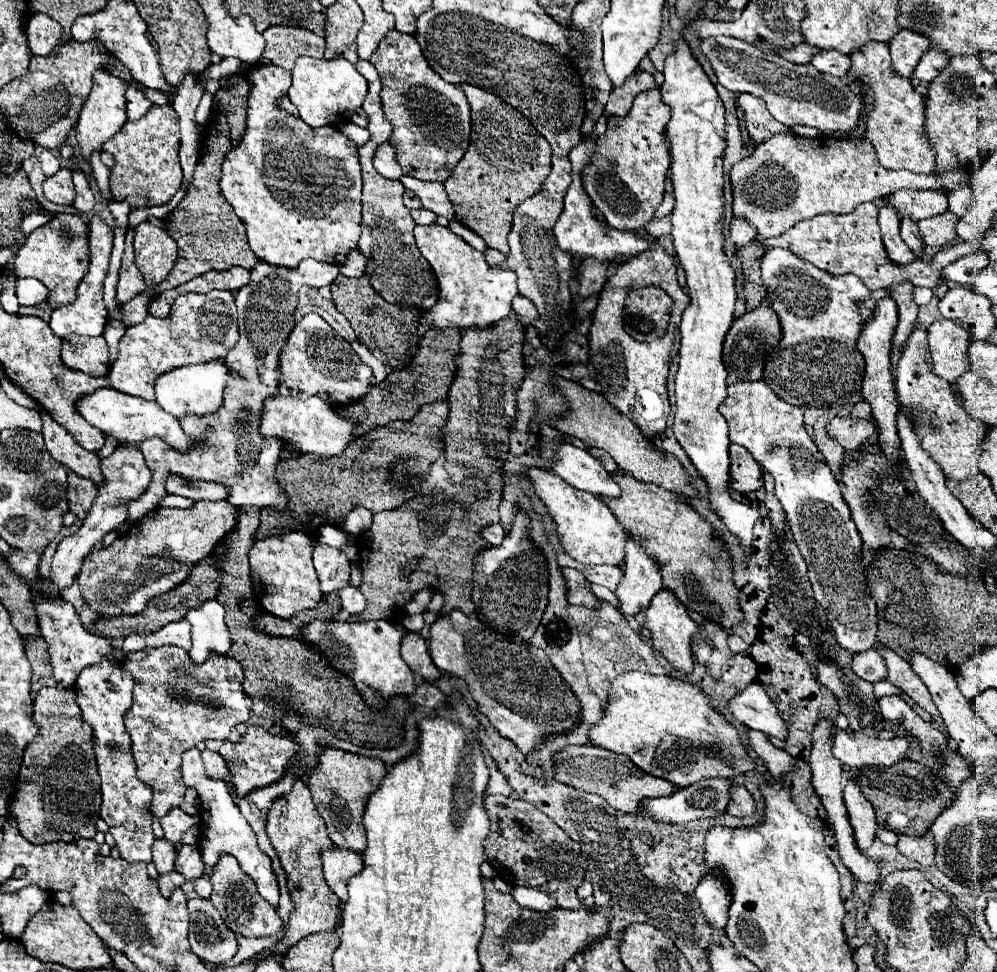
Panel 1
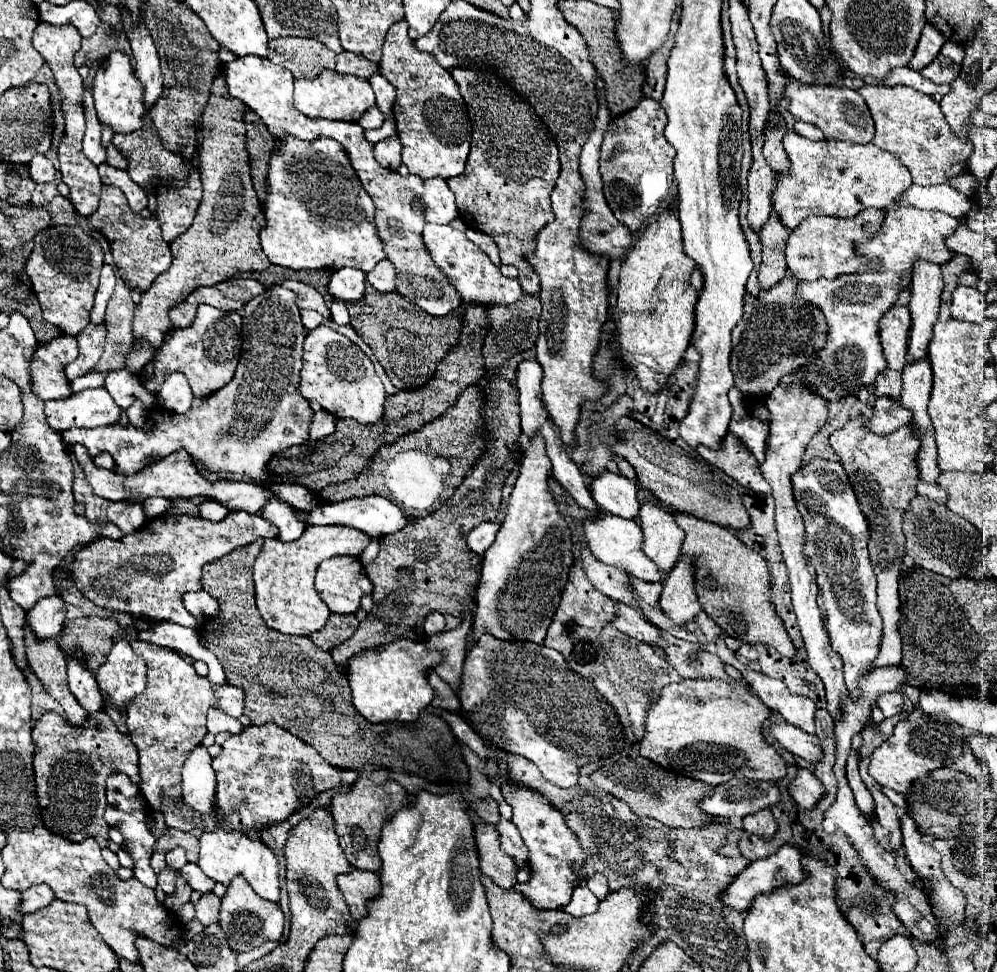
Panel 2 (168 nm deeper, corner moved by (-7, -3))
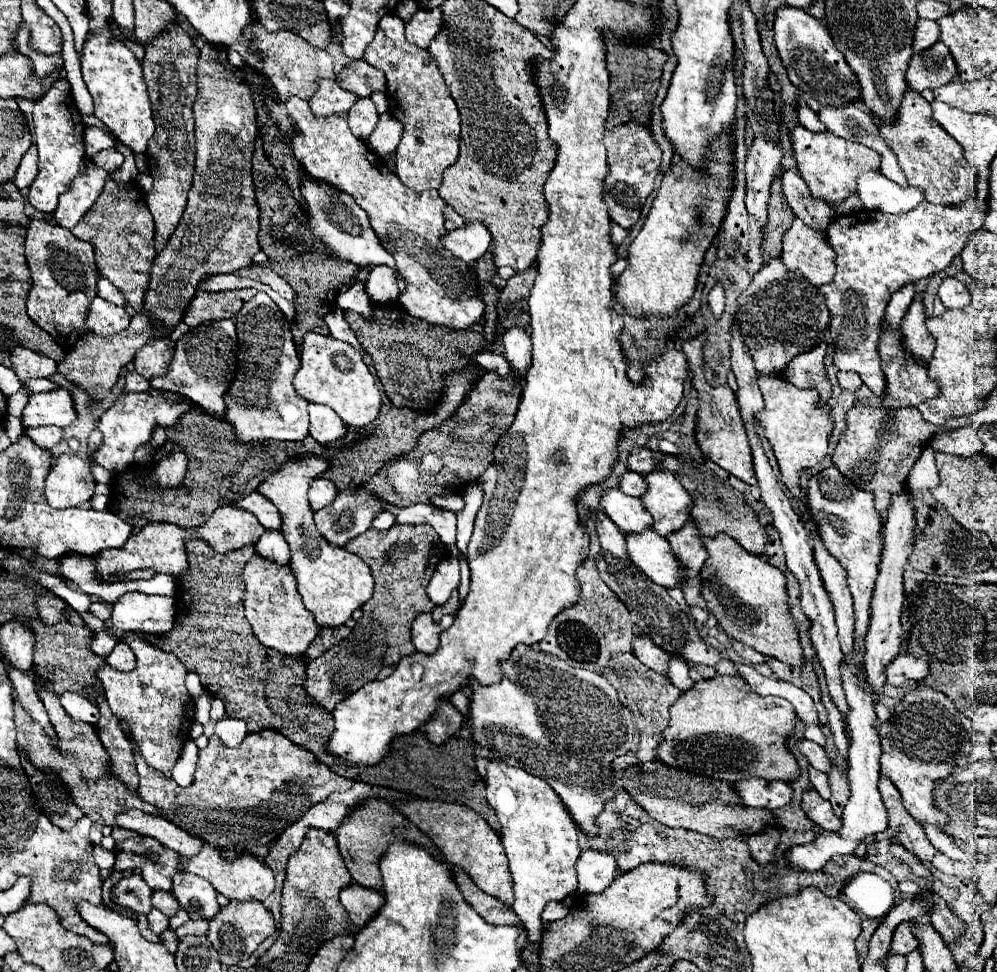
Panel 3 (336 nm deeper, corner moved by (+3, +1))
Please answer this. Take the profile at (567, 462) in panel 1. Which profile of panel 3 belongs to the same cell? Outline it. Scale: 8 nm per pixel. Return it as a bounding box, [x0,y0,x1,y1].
[602,490,652,534]

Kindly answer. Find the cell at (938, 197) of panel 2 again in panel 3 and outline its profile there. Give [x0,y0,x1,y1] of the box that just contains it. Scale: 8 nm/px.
[858,172,924,214]

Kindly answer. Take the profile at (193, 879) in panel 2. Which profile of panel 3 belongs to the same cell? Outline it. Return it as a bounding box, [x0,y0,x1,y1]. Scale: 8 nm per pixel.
[172,872,220,920]

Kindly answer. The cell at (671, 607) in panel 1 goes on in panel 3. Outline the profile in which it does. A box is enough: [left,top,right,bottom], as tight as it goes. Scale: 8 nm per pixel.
[668,520,708,578]

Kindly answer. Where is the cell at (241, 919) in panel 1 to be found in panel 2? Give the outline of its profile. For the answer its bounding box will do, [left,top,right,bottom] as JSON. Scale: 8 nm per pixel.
[218,876,284,952]

